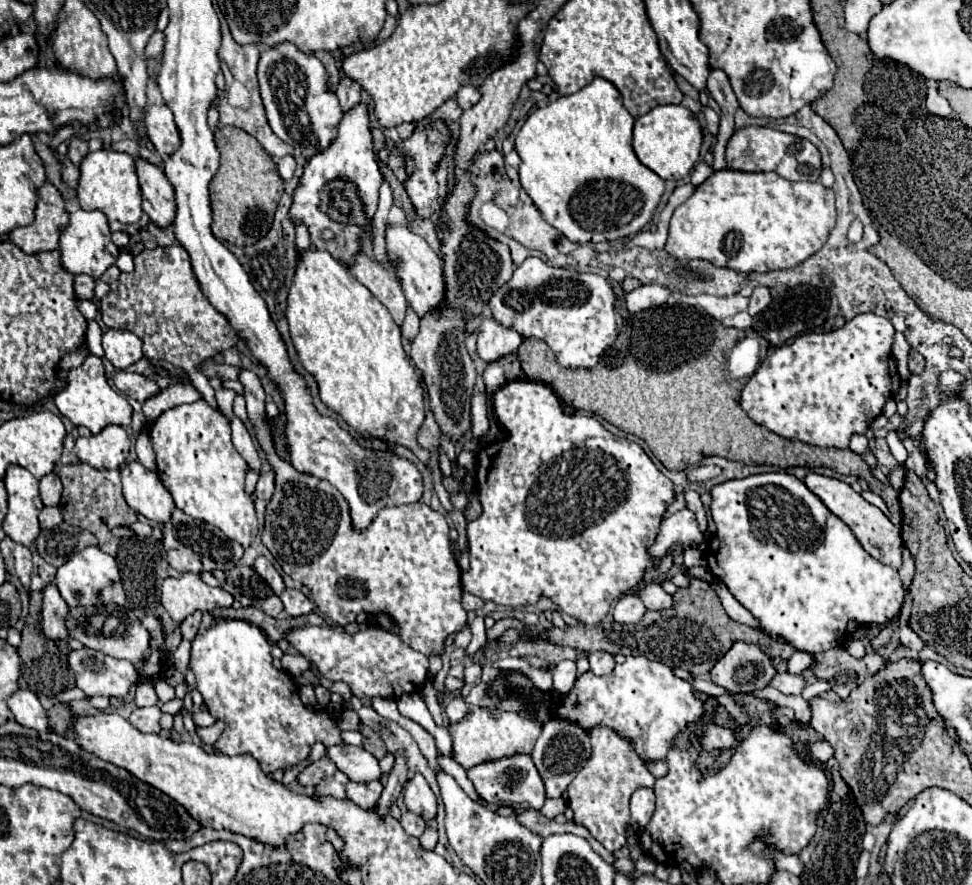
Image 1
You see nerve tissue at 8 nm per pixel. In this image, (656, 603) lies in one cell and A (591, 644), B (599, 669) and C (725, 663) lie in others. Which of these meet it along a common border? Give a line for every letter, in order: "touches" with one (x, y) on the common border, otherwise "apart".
A: touches (663, 609)
B: apart
C: apart

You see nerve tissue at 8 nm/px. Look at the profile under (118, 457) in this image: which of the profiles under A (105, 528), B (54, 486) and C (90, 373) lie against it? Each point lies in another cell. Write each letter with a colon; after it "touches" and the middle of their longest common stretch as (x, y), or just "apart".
A: touches (97, 467)
B: apart
C: touches (108, 425)

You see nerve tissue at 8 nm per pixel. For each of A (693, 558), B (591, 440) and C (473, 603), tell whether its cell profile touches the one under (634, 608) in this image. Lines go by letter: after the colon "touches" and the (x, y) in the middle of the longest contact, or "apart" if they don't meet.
A: apart
B: touches (616, 600)
C: apart

